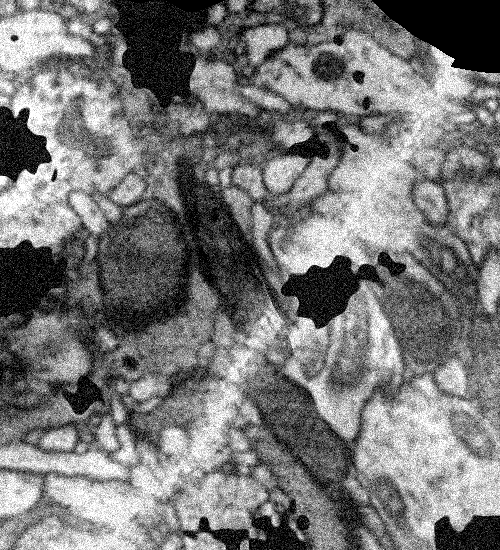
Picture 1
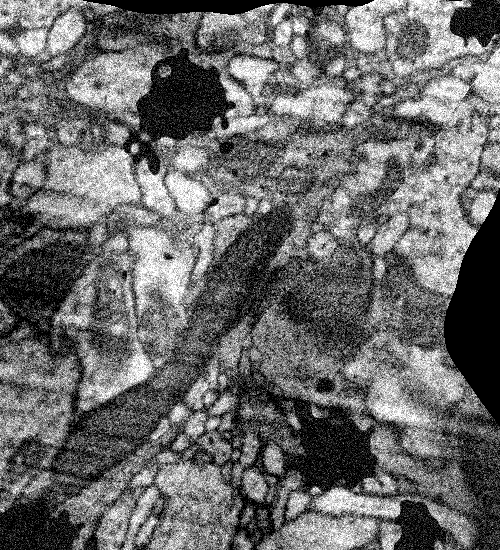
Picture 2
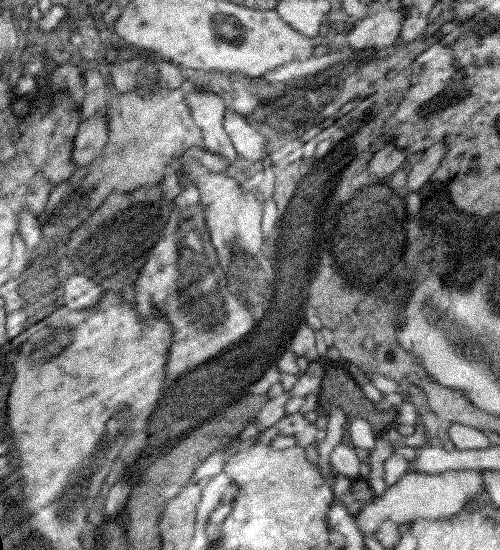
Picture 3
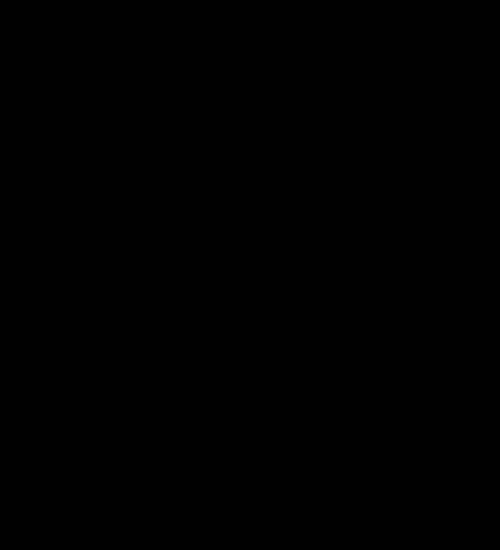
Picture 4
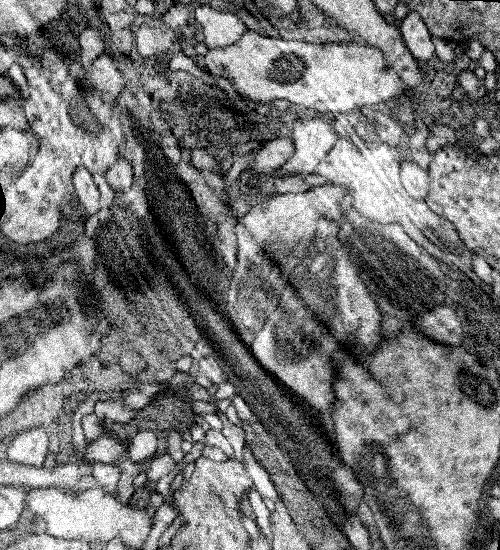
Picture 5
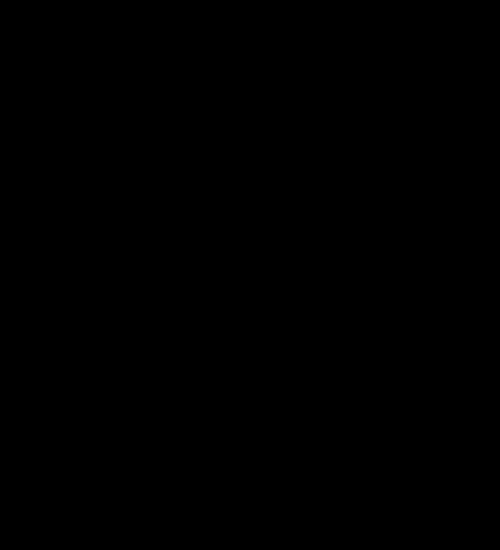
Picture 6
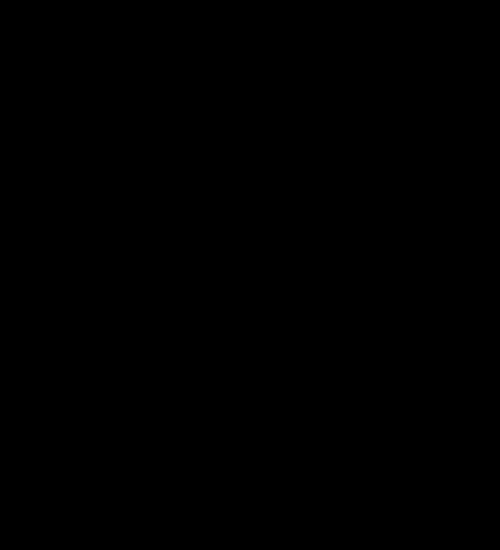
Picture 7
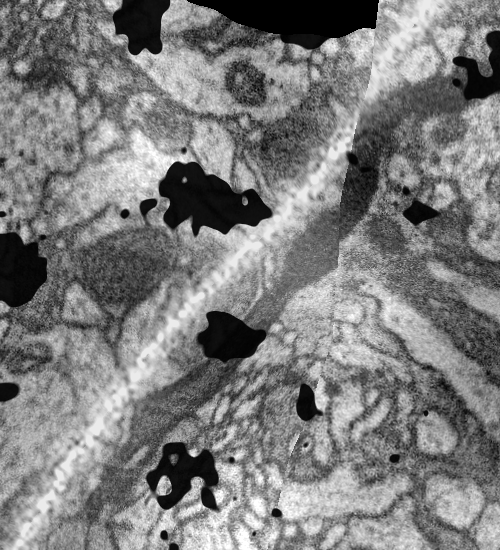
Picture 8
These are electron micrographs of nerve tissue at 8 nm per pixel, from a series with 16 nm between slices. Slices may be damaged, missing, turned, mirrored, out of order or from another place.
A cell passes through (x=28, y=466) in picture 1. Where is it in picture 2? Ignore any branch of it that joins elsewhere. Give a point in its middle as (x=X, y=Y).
(x=337, y=500)

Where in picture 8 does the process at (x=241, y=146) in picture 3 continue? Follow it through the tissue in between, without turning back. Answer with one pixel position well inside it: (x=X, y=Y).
(x=244, y=179)

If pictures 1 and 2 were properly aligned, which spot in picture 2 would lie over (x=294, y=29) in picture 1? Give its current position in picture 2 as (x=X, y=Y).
(x=222, y=57)

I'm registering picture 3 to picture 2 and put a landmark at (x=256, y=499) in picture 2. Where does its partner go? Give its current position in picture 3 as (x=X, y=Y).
(x=350, y=473)

